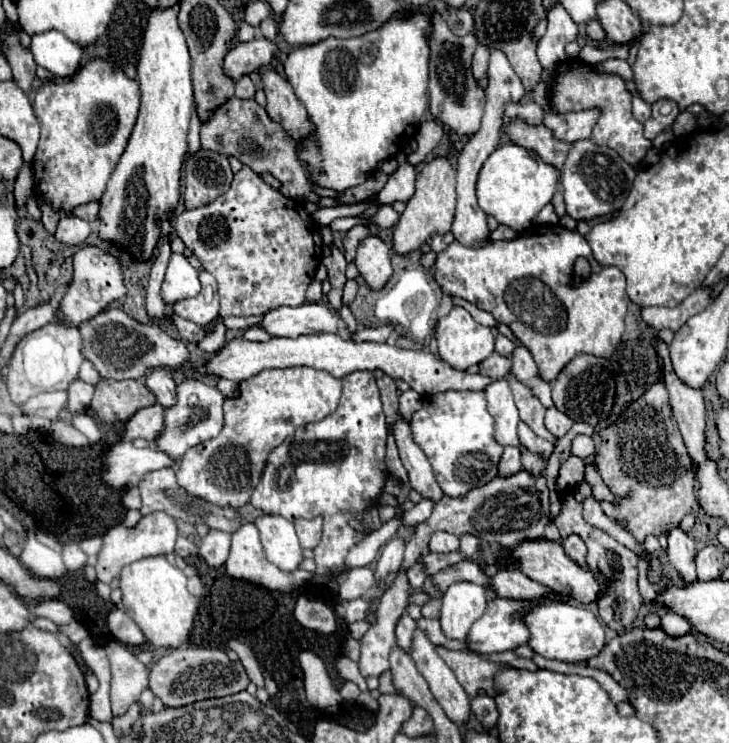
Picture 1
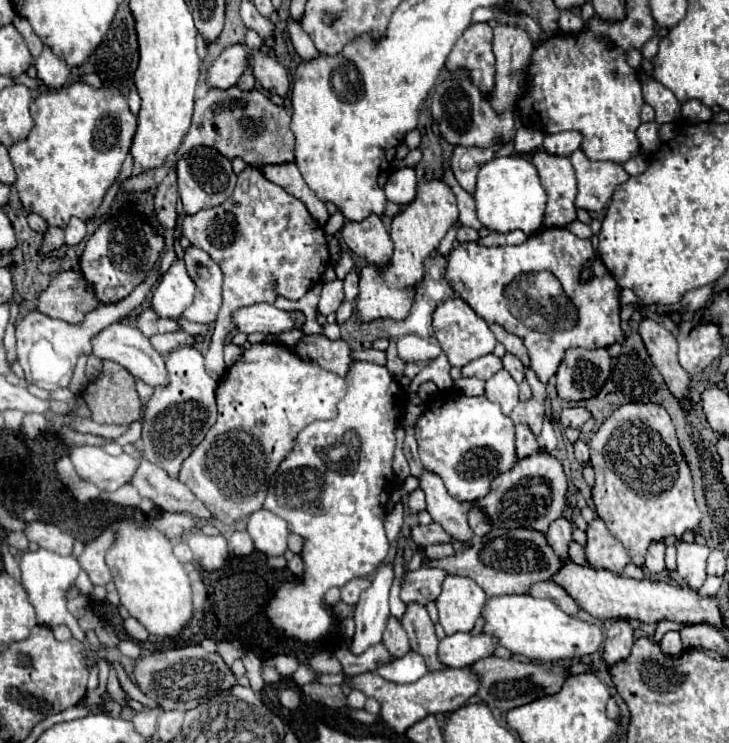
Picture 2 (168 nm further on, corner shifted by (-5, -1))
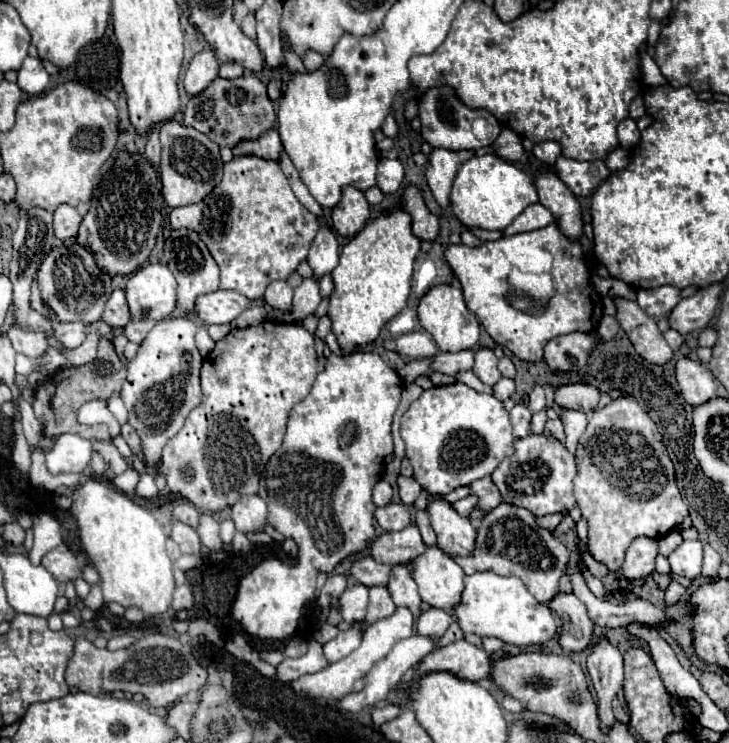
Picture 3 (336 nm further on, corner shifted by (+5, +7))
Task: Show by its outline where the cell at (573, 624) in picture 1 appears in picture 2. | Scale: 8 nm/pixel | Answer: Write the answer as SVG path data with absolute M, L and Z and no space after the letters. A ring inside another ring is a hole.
M530 594L492 596L484 604L482 618L484 618L482 632L494 636L498 646L504 646L512 654L524 654L526 658L540 662L560 662L600 652L604 642L604 634L598 626L568 616L550 600L532 598Z

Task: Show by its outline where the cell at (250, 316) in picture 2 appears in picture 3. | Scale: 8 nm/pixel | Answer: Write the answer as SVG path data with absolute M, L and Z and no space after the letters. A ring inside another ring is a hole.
M216 290L198 298L196 314L206 324L230 324L248 306L250 306L250 300L246 296L234 290Z

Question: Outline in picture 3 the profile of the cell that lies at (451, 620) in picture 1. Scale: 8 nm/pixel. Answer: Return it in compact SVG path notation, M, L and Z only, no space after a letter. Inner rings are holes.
M428 548L426 554L414 560L414 580L418 584L420 598L432 608L454 612L462 602L464 570L446 556L440 548Z

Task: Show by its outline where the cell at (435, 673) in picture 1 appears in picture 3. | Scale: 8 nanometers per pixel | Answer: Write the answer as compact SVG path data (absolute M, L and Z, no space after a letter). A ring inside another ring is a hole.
M394 566L394 578L390 578L390 596L398 608L408 608L414 614L414 628L420 618L420 596L416 590L416 582L408 574L406 566Z

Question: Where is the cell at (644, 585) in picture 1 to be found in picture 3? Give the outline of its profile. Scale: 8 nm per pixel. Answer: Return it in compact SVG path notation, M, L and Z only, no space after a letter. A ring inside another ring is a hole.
M584 552L584 564L588 566L588 570L590 570L596 578L602 578L602 576L606 576L606 574L608 574L608 568L606 568L606 566L602 566L600 562L596 562L588 552Z

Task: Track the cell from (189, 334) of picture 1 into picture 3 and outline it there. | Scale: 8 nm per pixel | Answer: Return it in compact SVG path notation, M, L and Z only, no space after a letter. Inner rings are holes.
M114 290L112 296L106 302L106 310L102 314L102 320L106 320L106 324L118 328L118 326L126 326L132 316L130 316L130 308L126 304L126 294L124 290Z

